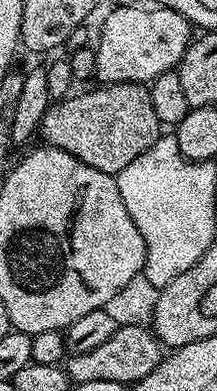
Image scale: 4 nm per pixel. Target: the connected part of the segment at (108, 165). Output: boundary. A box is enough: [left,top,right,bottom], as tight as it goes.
[38,82,161,176]

